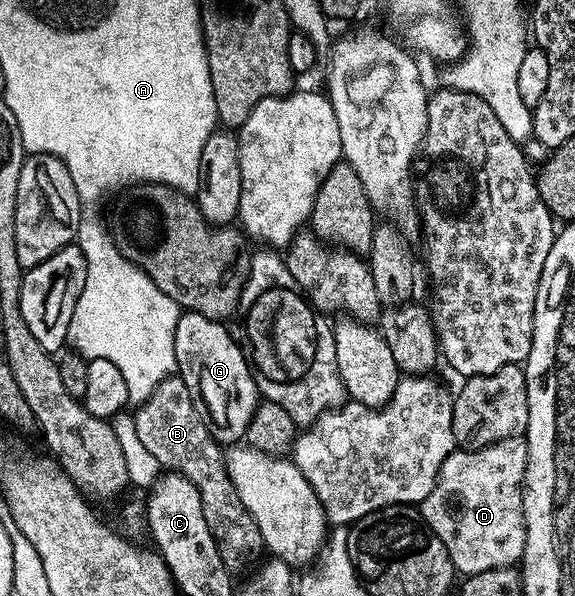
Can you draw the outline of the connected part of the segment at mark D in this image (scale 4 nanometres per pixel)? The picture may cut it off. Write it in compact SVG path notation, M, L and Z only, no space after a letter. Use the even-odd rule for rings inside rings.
M515 436L479 450L450 453L427 498L418 505L430 530L442 538L457 573L467 578L482 570L519 565L526 546L524 475L528 442Z

